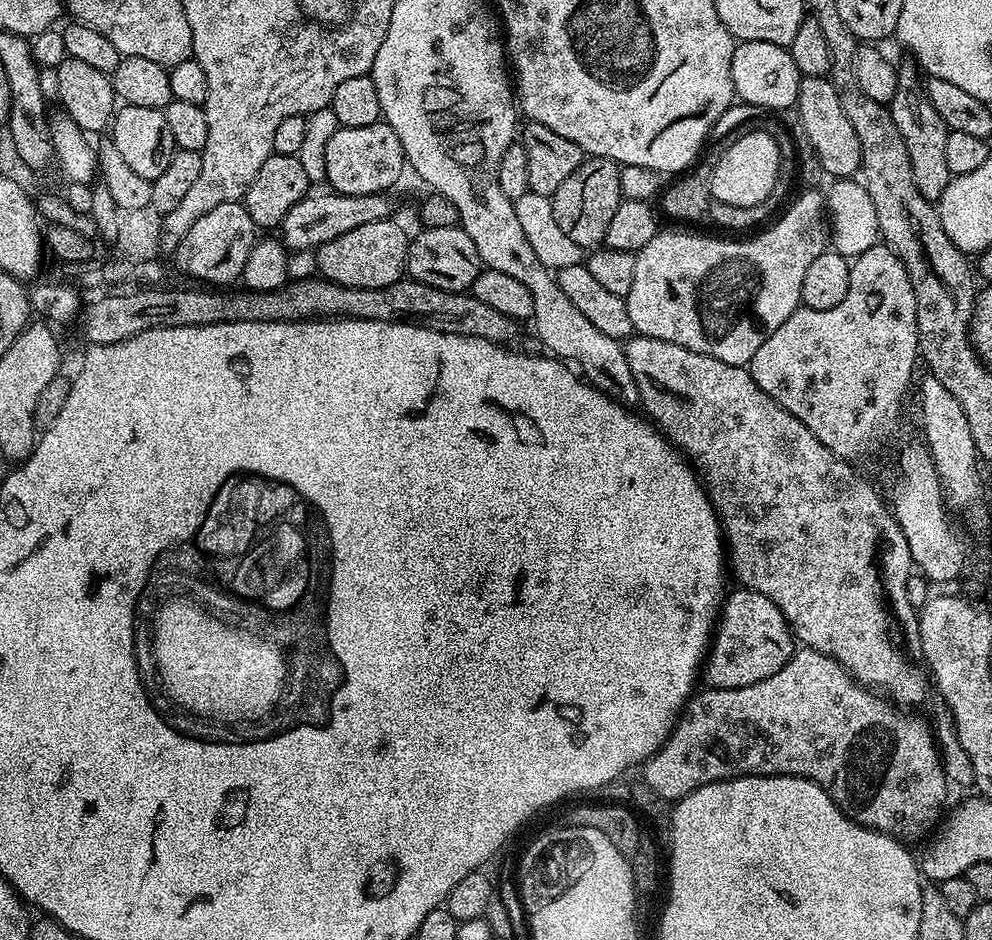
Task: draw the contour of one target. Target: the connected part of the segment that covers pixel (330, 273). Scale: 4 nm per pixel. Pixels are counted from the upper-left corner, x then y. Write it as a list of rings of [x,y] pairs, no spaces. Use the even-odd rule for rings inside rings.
[[[395,219],[370,222],[315,249],[319,275],[325,280],[333,280],[335,284],[351,288],[381,288],[401,280],[406,272],[410,236],[396,223]]]

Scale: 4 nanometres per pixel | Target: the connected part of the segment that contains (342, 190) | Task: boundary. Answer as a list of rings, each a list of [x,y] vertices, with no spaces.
[[[389,124],[350,126],[340,128],[326,146],[326,184],[341,196],[361,196],[375,192],[388,192],[406,172],[402,142]]]

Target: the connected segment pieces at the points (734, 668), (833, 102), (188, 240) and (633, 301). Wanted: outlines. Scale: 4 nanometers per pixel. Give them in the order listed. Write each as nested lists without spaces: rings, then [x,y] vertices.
[[[743,586],[737,592],[729,591],[722,601],[716,631],[712,633],[712,642],[708,646],[706,659],[702,665],[702,680],[708,688],[741,688],[754,686],[754,682],[762,682],[762,678],[770,678],[770,674],[778,674],[786,662],[790,662],[794,651],[792,627],[786,622],[782,610],[766,598],[766,594],[758,594]]]
[[[828,76],[803,77],[794,106],[800,111],[810,146],[814,146],[814,154],[818,154],[818,162],[825,173],[832,178],[855,177],[861,171],[862,146],[858,142],[858,134],[854,134],[854,126],[850,126],[850,118],[846,118],[842,111],[838,90],[834,90],[831,79]]]
[[[222,202],[222,206],[214,206],[210,214],[202,214],[194,226],[186,233],[186,238],[176,247],[174,259],[176,264],[188,276],[193,276],[193,281],[204,286],[232,286],[240,280],[242,270],[246,266],[246,258],[250,258],[250,250],[256,245],[258,229],[256,223],[250,218],[250,214],[240,202]]]
[[[820,190],[804,191],[808,192],[802,193],[792,205],[789,206],[788,204],[783,209],[783,212],[785,211],[784,217],[782,217],[782,212],[779,219],[775,221],[777,224],[773,228],[765,227],[763,229],[765,232],[761,236],[754,237],[753,240],[719,240],[716,236],[699,236],[696,232],[657,231],[656,236],[650,238],[650,242],[646,242],[646,246],[642,246],[642,250],[636,253],[634,286],[630,286],[630,294],[626,297],[633,329],[639,335],[658,338],[666,342],[674,342],[686,350],[694,350],[698,354],[706,354],[710,358],[718,358],[718,362],[739,364],[741,366],[751,365],[754,353],[758,351],[758,346],[762,346],[762,342],[766,342],[766,338],[770,338],[770,334],[774,334],[774,330],[778,330],[778,326],[782,326],[782,322],[786,322],[786,318],[790,318],[790,314],[794,314],[796,309],[801,307],[802,282],[806,279],[806,270],[810,270],[810,262],[814,262],[814,258],[818,258],[818,254],[822,254],[826,250],[825,193]]]

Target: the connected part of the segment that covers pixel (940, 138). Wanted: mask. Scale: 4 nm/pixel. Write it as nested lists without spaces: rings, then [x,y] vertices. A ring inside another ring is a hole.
[[[901,63],[897,67],[896,89],[890,111],[894,126],[898,126],[898,134],[902,134],[902,142],[906,142],[906,154],[910,154],[910,171],[914,174],[914,186],[918,186],[918,194],[938,202],[953,178],[950,166],[946,166],[946,138],[949,130],[946,122],[938,118],[938,110],[934,110],[930,104],[930,98],[924,92],[921,69],[915,63]]]

